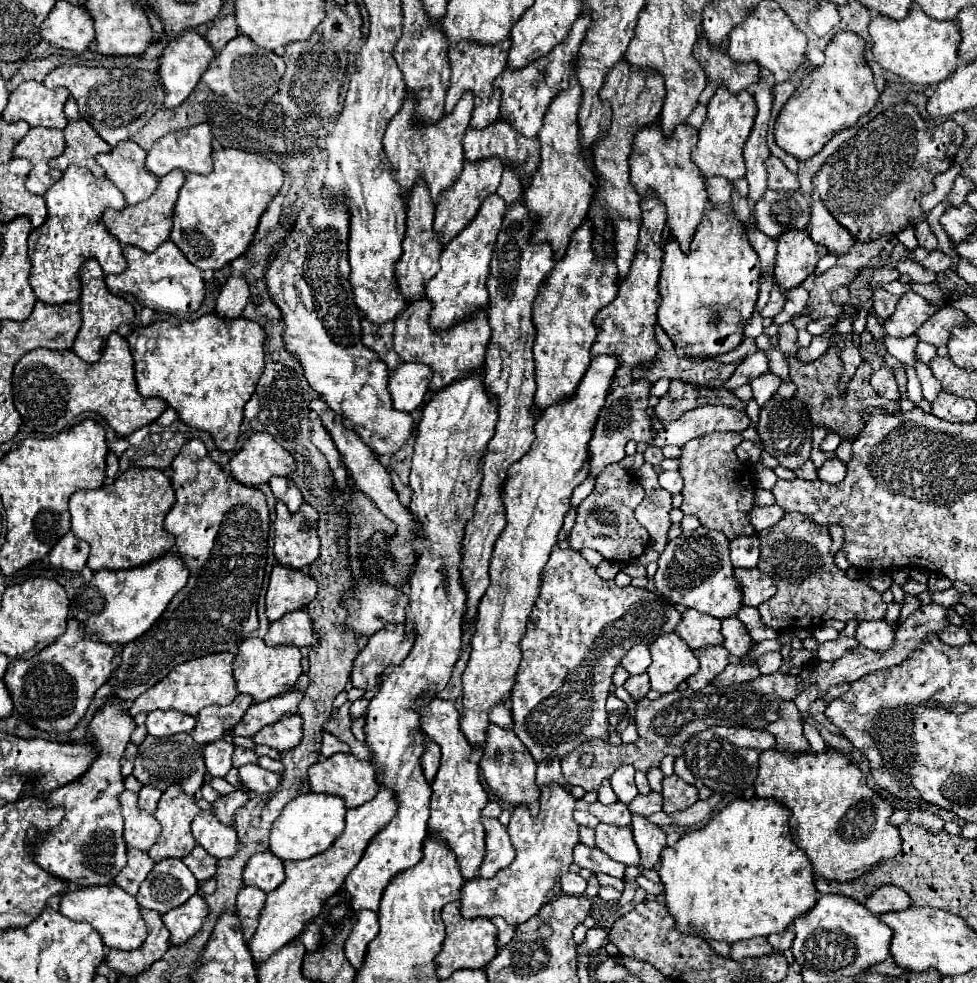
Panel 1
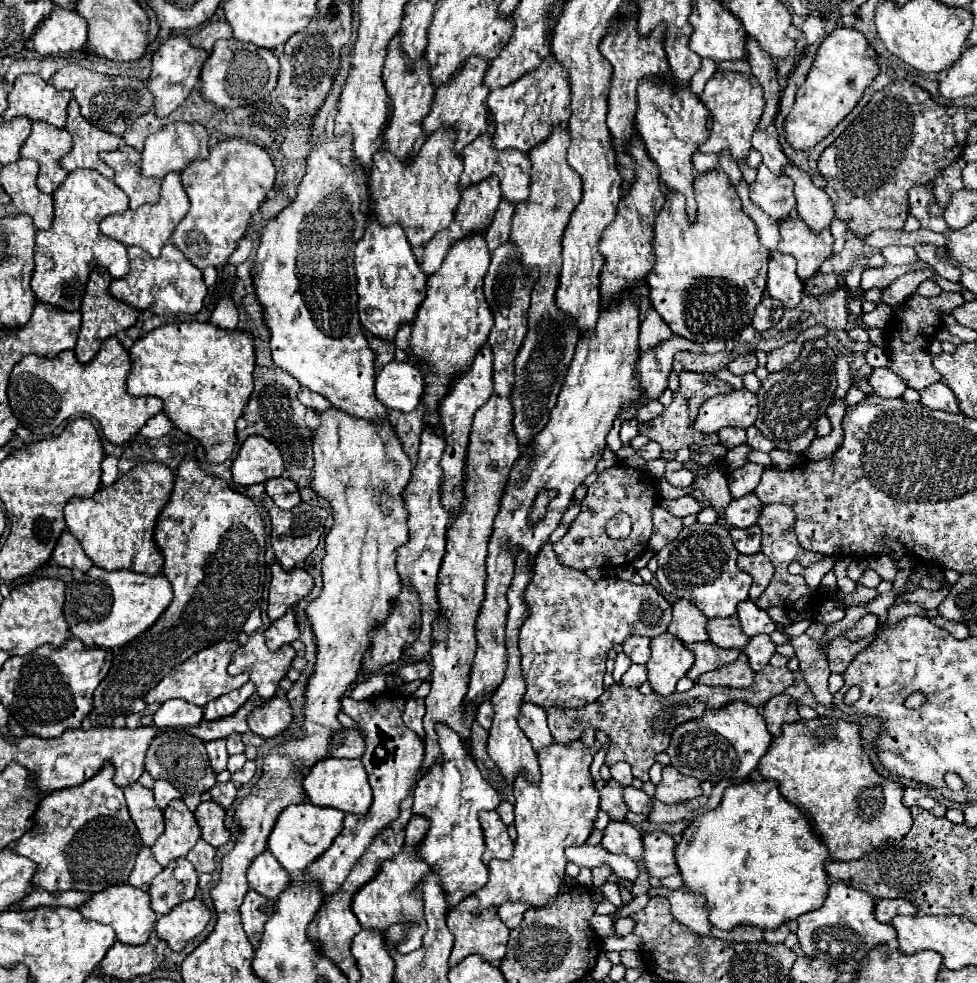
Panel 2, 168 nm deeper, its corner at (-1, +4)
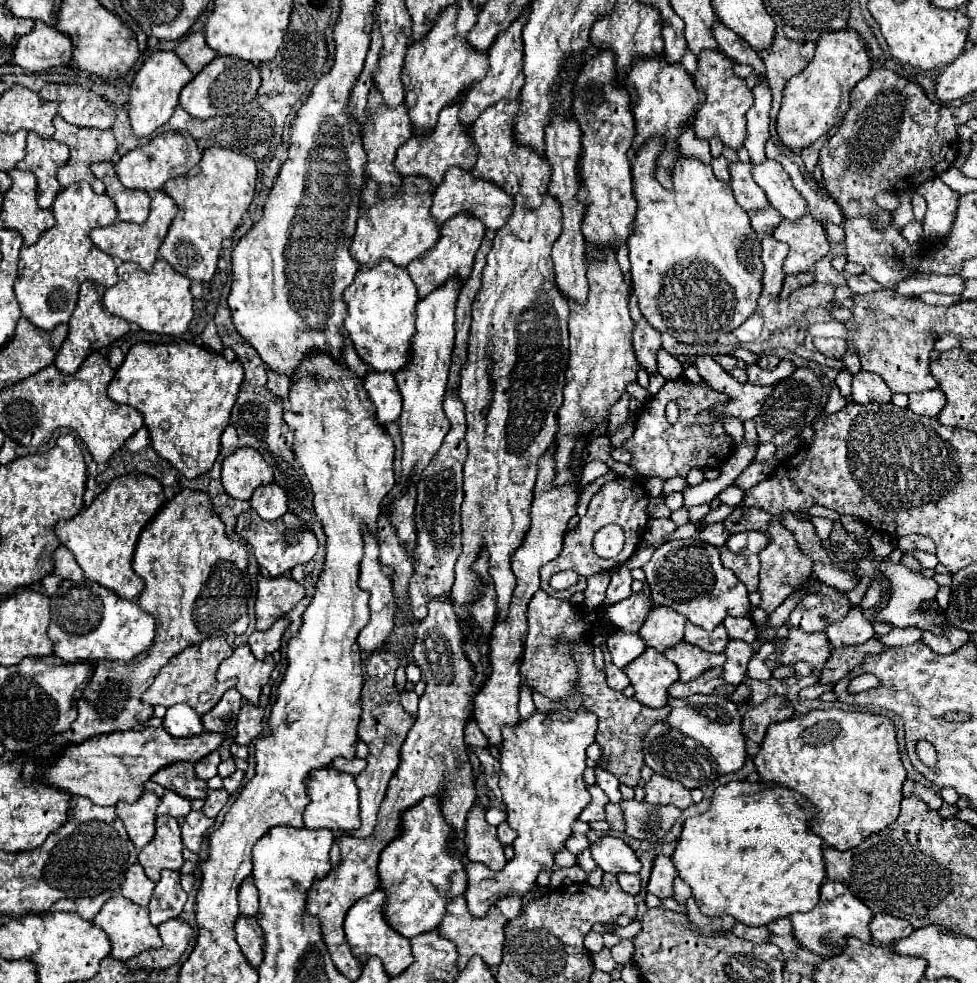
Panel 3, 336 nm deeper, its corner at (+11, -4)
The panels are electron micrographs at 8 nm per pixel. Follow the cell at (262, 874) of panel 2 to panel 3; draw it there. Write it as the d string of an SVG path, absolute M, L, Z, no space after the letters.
M248 876L238 892L238 902L240 902L240 914L256 918L258 916L258 890L254 886L252 876Z

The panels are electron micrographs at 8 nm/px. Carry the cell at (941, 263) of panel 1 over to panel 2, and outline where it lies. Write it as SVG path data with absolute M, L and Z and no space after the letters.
M916 260L914 264L904 264L904 266L880 266L880 268L866 268L862 274L862 282L860 282L860 292L866 292L868 288L888 288L898 276L906 274L906 272L916 272L916 270L926 270L930 268L924 260Z

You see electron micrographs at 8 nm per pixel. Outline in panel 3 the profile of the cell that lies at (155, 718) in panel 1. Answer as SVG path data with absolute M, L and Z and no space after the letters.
M176 704L170 706L164 716L164 730L174 738L190 738L202 734L204 726L202 726L202 718L190 706Z

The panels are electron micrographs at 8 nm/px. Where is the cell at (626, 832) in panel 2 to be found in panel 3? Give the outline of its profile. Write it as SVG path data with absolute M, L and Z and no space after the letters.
M602 836L590 848L592 848L592 858L596 860L596 864L604 872L610 872L610 874L622 874L622 872L638 874L640 868L642 868L634 850L620 838Z

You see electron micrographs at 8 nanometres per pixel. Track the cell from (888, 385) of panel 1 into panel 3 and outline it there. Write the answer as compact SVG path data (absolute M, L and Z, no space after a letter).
M860 370L854 374L852 380L852 400L858 404L868 404L868 402L890 402L892 392L886 386L886 382L874 374L874 372L864 372Z

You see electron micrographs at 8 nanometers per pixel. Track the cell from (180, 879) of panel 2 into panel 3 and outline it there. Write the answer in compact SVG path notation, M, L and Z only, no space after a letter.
M164 870L148 904L152 924L160 926L166 920L178 918L184 904L186 904L186 892L180 886L180 872Z

